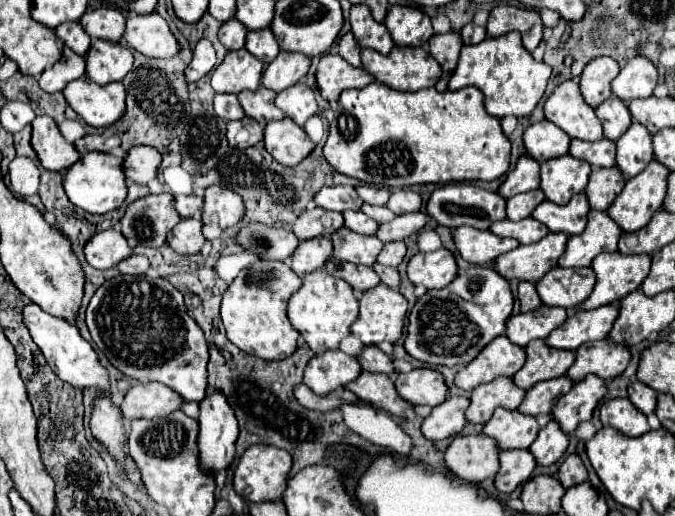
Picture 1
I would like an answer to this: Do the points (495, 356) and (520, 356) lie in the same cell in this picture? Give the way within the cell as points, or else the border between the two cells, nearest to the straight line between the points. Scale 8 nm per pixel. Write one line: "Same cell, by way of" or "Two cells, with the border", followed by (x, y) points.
Same cell, by way of (507, 359)

